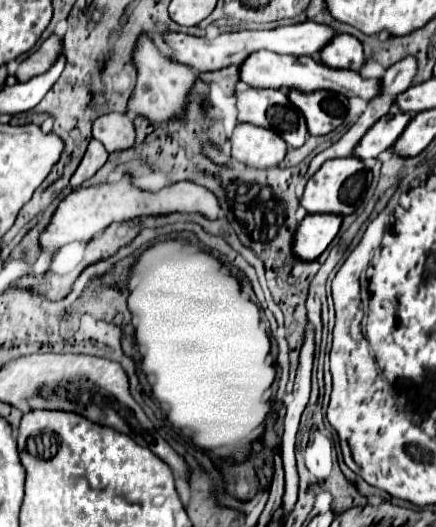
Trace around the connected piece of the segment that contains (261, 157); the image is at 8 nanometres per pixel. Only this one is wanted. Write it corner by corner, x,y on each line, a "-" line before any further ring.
238,124
230,138
232,158
258,170
278,166
284,160
286,150
288,146
278,134
252,124

